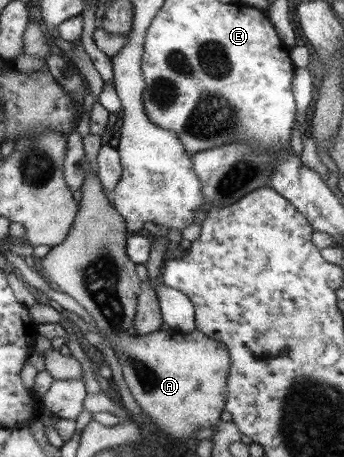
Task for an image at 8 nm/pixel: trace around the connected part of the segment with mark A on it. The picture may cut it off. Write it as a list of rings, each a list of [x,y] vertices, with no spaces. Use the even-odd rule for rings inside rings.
[[[82,155],[80,159],[82,183],[79,187],[81,199],[77,203],[76,215],[72,227],[68,229],[64,241],[52,246],[43,258],[37,260],[39,270],[54,284],[59,291],[74,299],[90,315],[94,326],[108,341],[116,359],[122,368],[123,379],[140,407],[150,421],[174,440],[188,440],[195,437],[194,432],[200,428],[211,428],[220,421],[220,413],[226,402],[226,378],[229,371],[229,356],[222,343],[206,338],[198,331],[184,334],[180,331],[152,331],[152,334],[131,337],[128,329],[133,327],[136,308],[136,293],[140,280],[125,252],[127,229],[123,217],[114,209],[110,196],[107,196],[96,173],[90,173],[88,161]]]

